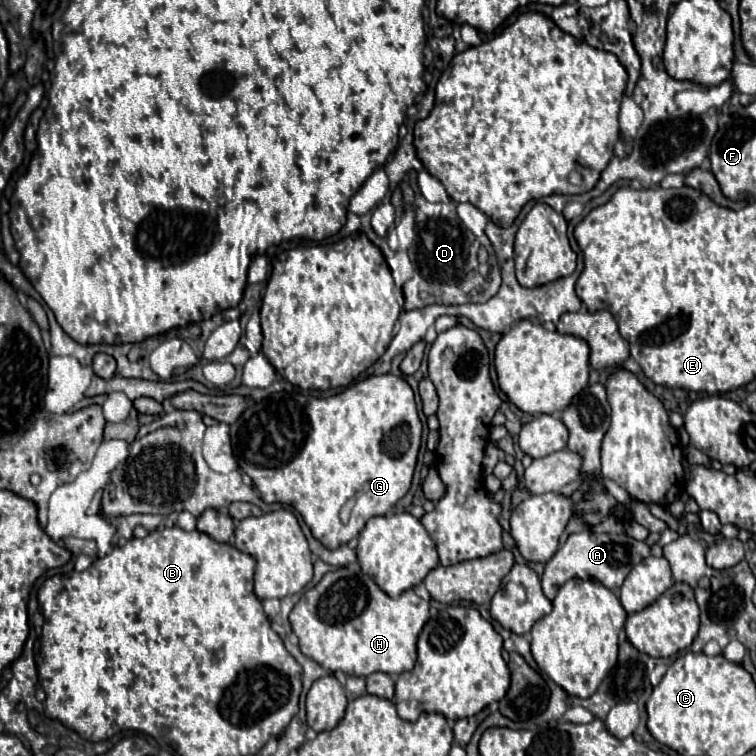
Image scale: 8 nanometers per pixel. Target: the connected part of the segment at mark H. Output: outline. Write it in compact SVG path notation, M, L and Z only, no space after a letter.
M351 565L325 573L325 577L313 589L305 591L299 603L293 607L289 621L293 633L299 637L301 651L311 659L317 659L317 663L329 671L343 671L357 677L367 677L377 671L399 675L411 671L417 661L417 637L430 618L430 607L430 601L417 597L413 589L403 591L397 599L389 597L369 575L361 573L357 565Z

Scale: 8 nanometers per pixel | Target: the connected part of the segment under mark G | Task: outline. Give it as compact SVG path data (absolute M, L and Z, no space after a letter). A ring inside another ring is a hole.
M385 373L385 375L365 377L359 383L353 383L345 391L331 395L331 397L313 397L313 395L303 395L299 391L293 391L293 393L281 391L281 393L271 393L263 401L249 401L243 415L231 425L231 441L233 441L233 453L235 453L239 467L253 479L253 485L259 489L261 499L265 503L291 505L293 509L297 509L301 513L301 517L305 519L305 523L309 525L309 529L311 529L311 533L317 541L321 541L325 547L339 547L341 543L349 543L353 537L357 537L371 517L385 515L409 491L411 477L413 477L415 463L417 463L419 445L421 445L421 429L423 429L423 425L421 425L421 419L419 419L419 413L417 413L413 389L409 387L409 383L403 377L395 377L391 373ZM351 499L353 499L353 513L349 517L349 523L343 525L339 521L339 509Z

